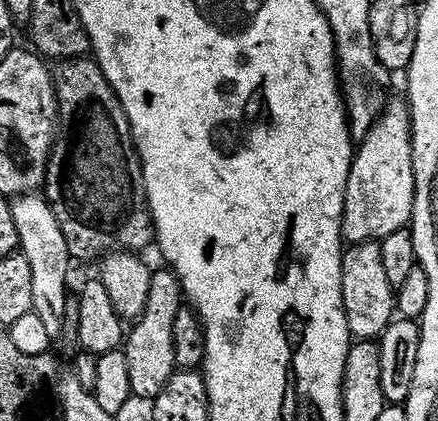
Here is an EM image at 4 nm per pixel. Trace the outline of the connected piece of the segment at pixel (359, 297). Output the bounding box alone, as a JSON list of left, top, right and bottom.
[340,242,394,340]

